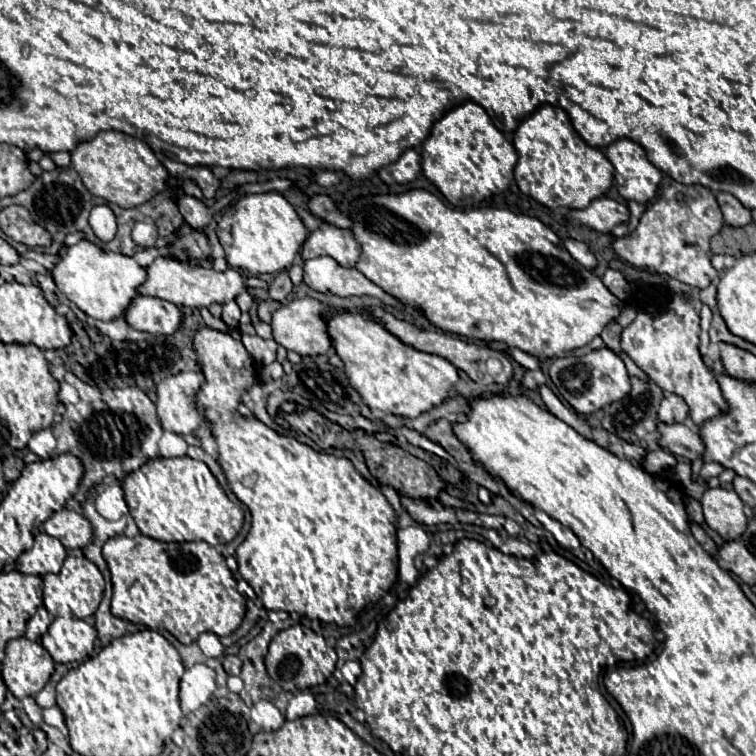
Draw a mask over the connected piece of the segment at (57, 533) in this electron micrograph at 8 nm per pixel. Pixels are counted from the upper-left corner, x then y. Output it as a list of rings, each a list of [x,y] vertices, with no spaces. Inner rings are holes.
[[[68,509],[56,511],[48,521],[44,521],[44,531],[56,537],[66,549],[82,549],[92,541],[92,525],[90,521]]]

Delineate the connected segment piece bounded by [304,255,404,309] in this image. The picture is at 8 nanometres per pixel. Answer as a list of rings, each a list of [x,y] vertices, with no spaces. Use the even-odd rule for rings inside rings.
[[[328,255],[306,259],[304,281],[316,291],[330,291],[330,293],[340,295],[340,297],[372,295],[372,297],[384,301],[386,305],[404,309],[394,297],[390,297],[378,285],[368,281],[360,271],[356,271],[354,267],[342,267],[340,263],[336,263]]]

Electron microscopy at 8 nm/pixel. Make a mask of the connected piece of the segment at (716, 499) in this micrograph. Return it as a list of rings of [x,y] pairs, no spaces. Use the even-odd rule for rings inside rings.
[[[708,487],[700,503],[708,527],[714,529],[722,539],[738,539],[744,533],[748,517],[736,491],[728,491],[724,487]]]

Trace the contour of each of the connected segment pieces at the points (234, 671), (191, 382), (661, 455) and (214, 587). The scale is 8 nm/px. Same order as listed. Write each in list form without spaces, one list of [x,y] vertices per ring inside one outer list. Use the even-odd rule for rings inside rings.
[[[226,655],[224,661],[222,661],[222,665],[224,665],[224,671],[228,675],[238,675],[240,673],[240,667],[242,667],[242,661],[236,655]]]
[[[200,369],[170,375],[158,383],[156,411],[164,431],[188,435],[200,427],[202,415],[194,405],[194,397],[196,397],[196,389],[202,383],[204,377]]]
[[[664,449],[648,451],[642,467],[651,475],[677,464],[675,457]],[[655,473],[655,474],[654,474]]]
[[[116,535],[104,543],[102,555],[112,575],[112,615],[150,629],[166,629],[184,645],[190,645],[206,631],[224,637],[240,627],[246,613],[246,599],[236,591],[236,581],[224,557],[212,545],[204,541],[164,543],[146,535]]]

